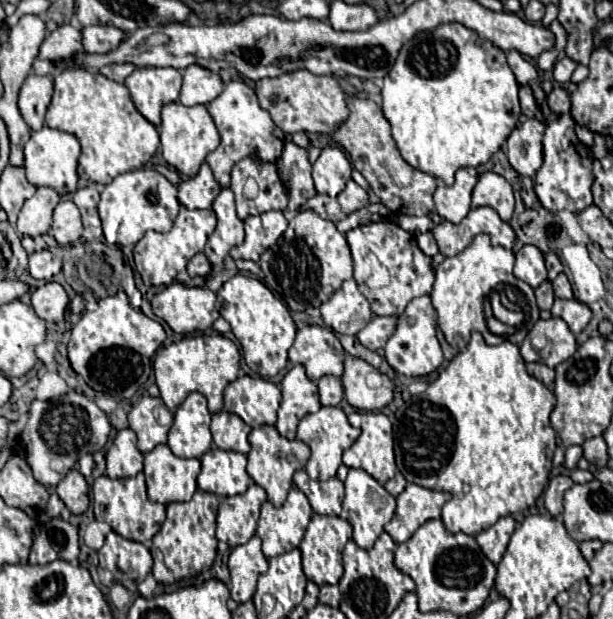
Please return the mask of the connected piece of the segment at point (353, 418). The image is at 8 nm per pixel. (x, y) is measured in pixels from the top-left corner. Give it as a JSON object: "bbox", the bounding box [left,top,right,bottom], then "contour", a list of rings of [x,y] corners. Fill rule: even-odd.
{"bbox":[342,412,396,484],"contour":[[[354,412],[348,416],[352,426],[358,426],[362,430],[362,434],[358,436],[358,440],[344,450],[342,460],[348,468],[360,468],[364,472],[368,472],[376,482],[386,484],[386,480],[390,480],[396,474],[396,464],[394,464],[394,440],[392,440],[392,424],[390,420],[382,414],[382,412]]]}

